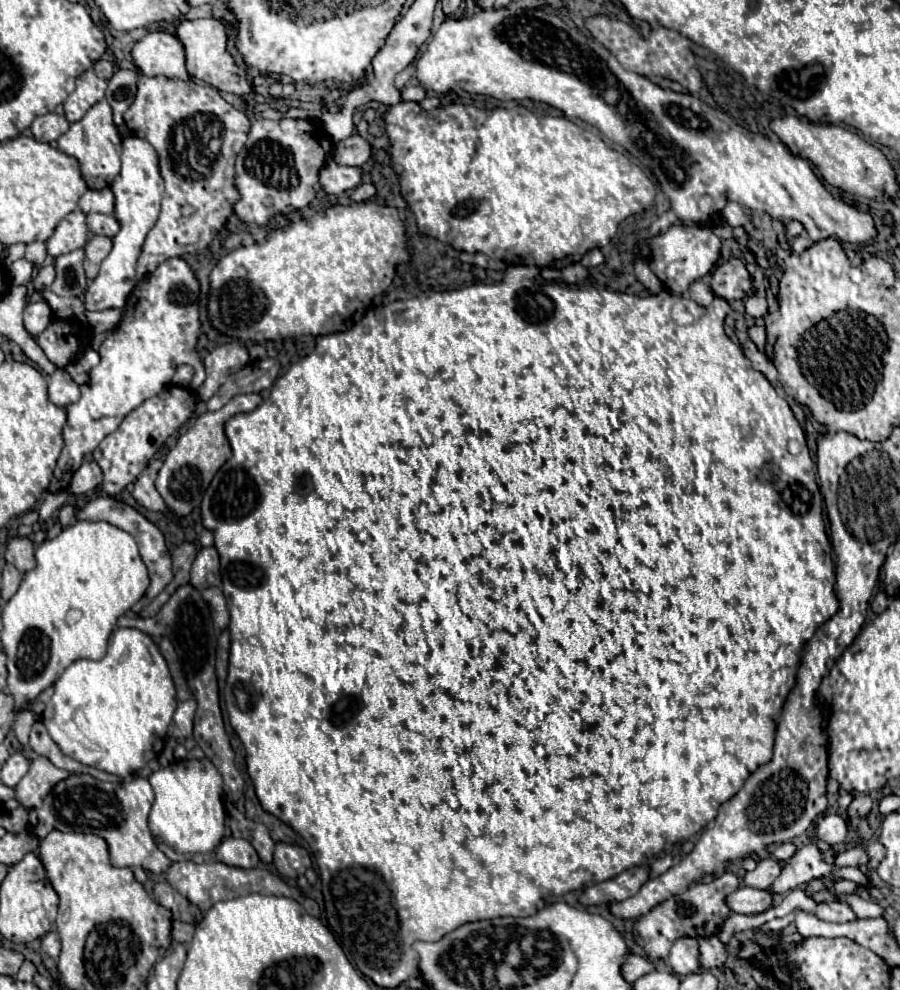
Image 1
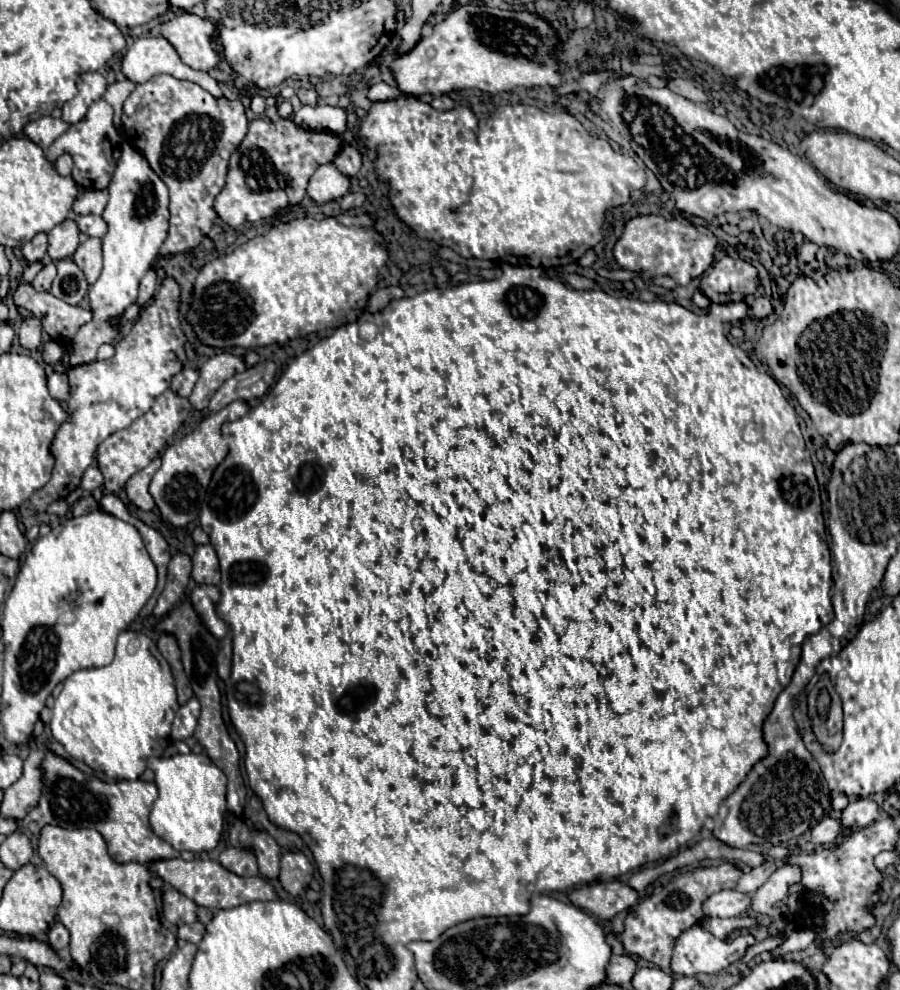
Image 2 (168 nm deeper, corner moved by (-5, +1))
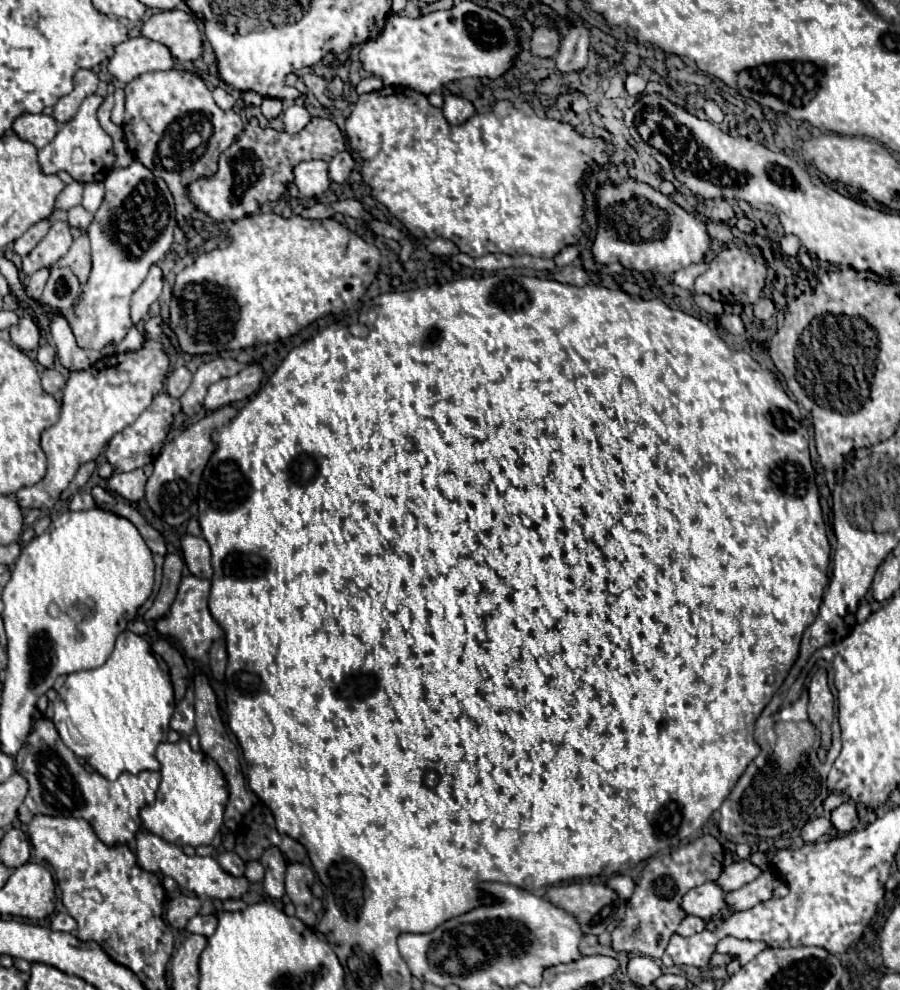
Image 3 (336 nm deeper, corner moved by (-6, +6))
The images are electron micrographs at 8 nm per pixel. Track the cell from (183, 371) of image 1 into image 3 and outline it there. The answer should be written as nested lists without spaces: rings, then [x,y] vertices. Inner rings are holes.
[[[185,366],[175,368],[167,378],[167,392],[173,398],[181,398],[185,394],[185,388],[189,388],[189,380],[193,380],[193,374],[189,368]]]

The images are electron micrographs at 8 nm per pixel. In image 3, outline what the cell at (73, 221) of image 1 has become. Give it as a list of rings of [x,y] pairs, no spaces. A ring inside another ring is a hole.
[[[53,220],[47,236],[37,244],[37,248],[23,258],[21,270],[25,274],[33,274],[39,268],[49,268],[55,264],[65,252],[71,248],[73,236],[71,236],[71,226],[61,220]]]

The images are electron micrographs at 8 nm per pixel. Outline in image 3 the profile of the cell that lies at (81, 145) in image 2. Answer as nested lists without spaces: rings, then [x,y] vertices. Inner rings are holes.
[[[91,94],[83,100],[79,112],[61,126],[57,136],[39,150],[39,164],[45,174],[57,174],[59,170],[67,170],[73,180],[77,182],[103,182],[105,176],[111,172],[115,164],[115,154],[113,154],[113,140],[111,136],[99,126],[97,120],[97,108],[103,104],[103,96]]]

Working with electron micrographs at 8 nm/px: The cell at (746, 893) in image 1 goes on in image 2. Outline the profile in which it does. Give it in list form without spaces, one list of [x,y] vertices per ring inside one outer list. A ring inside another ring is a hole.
[[[718,891],[702,903],[706,917],[736,917],[750,909],[750,895],[740,891]]]

